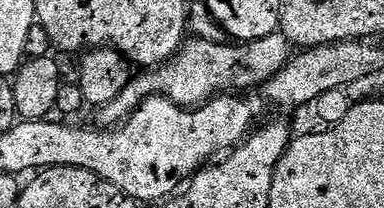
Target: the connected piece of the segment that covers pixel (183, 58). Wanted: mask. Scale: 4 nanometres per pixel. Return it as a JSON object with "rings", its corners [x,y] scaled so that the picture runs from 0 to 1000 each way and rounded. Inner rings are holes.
{"rings":[[[729,149],[672,197],[617,212],[484,192],[445,288],[385,341],[359,346],[359,370],[354,356],[339,380],[310,476],[299,476],[286,505],[260,510],[260,596],[292,611],[333,572],[385,466],[430,466],[477,524],[497,524],[516,505],[536,505],[589,438],[648,438],[638,428],[659,428],[667,409],[669,423],[688,418],[766,255],[766,221],[755,216],[753,192]]]}

